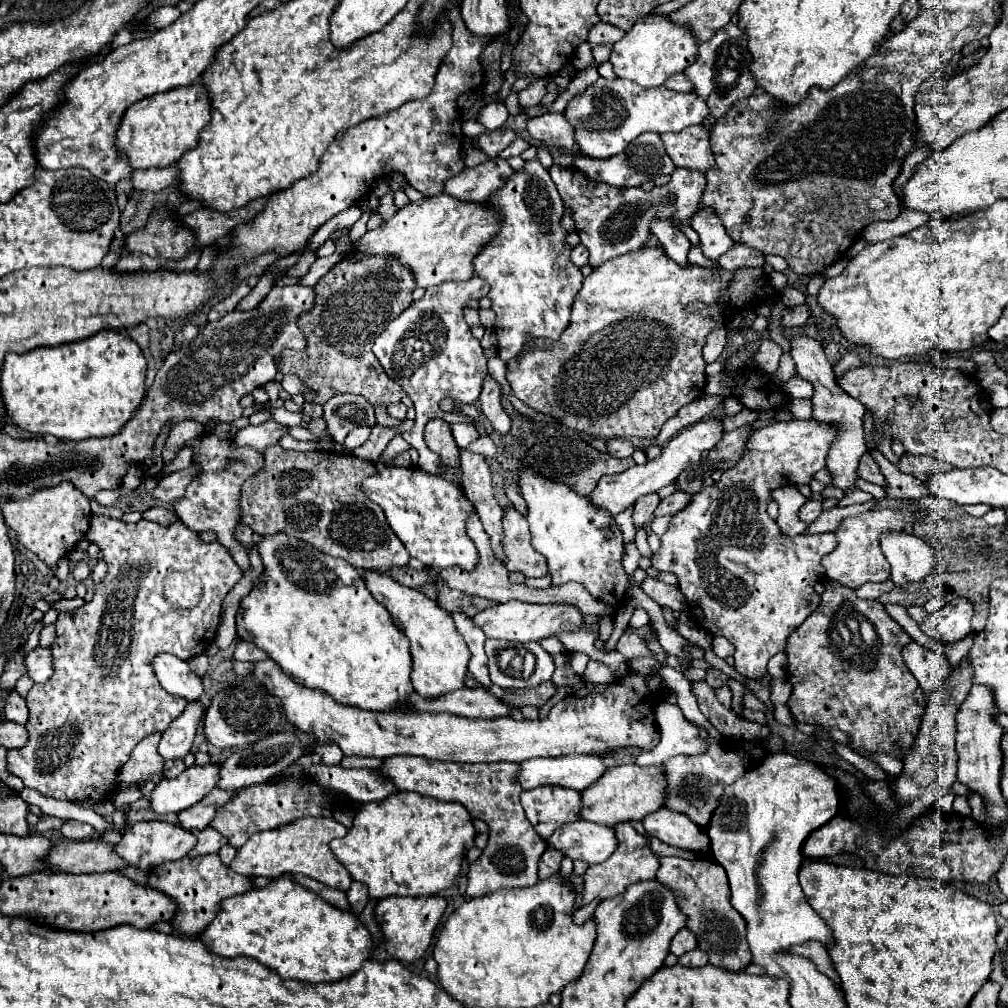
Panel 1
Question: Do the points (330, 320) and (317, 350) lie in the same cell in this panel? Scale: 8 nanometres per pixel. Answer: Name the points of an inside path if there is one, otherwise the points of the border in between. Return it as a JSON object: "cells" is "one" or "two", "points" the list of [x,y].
{"cells":"one","points":[[326,335]]}

